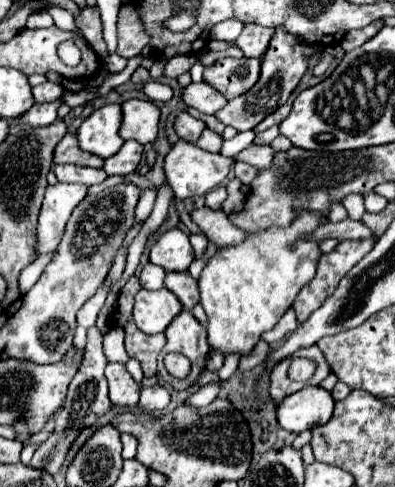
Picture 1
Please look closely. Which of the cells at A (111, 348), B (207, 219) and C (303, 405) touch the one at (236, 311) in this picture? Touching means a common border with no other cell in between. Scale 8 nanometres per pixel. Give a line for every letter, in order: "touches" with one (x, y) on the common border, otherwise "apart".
A: apart
B: touches (234, 245)
C: apart

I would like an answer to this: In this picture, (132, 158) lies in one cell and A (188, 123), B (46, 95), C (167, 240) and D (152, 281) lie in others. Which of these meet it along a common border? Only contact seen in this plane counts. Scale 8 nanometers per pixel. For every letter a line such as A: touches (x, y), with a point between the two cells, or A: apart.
A: apart
B: apart
C: apart
D: apart

